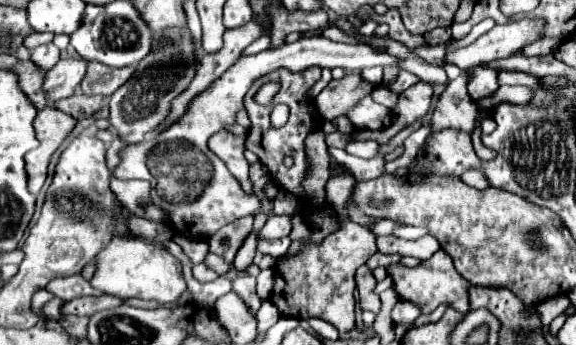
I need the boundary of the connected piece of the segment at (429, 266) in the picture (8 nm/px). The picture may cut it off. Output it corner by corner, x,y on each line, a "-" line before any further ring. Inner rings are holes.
442,249
436,251
430,259
422,261
416,267
404,267
400,263
394,263
388,267
388,273
394,279
394,289
398,293
398,297
402,301
410,301
414,303
424,315
432,313
438,305
446,303
452,309
460,311
460,313
468,313
470,311
470,301
468,301
468,281
464,277
458,275
458,271
452,265
452,257
446,255

